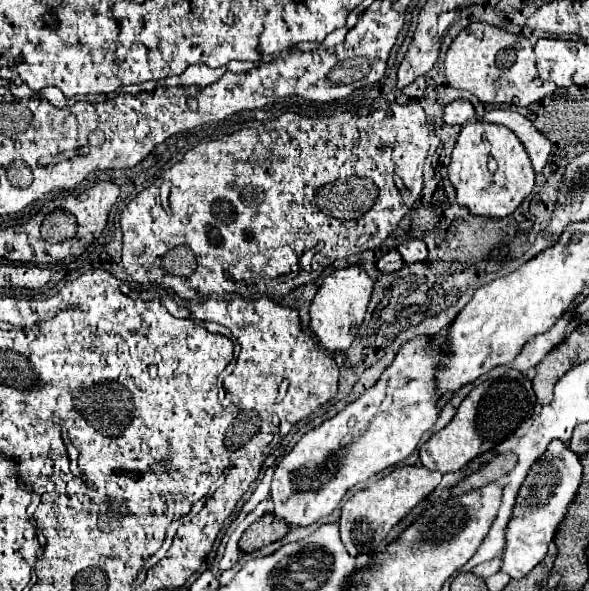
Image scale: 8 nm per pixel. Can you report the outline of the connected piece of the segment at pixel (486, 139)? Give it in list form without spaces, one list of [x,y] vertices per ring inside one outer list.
[[[472,121],[472,123],[466,123],[458,135],[458,141],[454,145],[452,159],[448,165],[448,179],[450,179],[452,187],[456,189],[456,201],[460,205],[468,207],[472,215],[500,219],[500,217],[512,215],[516,211],[516,207],[528,197],[528,193],[534,187],[534,169],[530,165],[530,157],[528,157],[524,145],[510,129],[506,129],[502,125]]]

